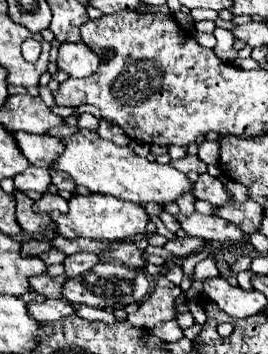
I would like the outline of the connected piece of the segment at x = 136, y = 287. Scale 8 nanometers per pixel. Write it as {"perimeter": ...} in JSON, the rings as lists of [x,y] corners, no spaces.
{"perimeter":[[[96,264],[92,270],[84,272],[82,276],[68,278],[62,284],[62,296],[70,300],[72,304],[86,304],[92,308],[106,308],[106,306],[118,306],[118,304],[132,304],[132,302],[142,302],[148,296],[148,280],[142,270],[128,268],[122,264]]]}

